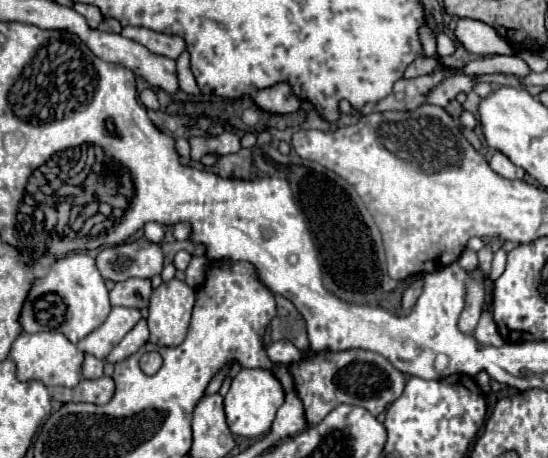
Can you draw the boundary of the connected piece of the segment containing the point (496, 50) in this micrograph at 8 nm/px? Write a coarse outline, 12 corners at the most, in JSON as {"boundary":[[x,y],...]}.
{"boundary":[[460,18],[456,38],[472,54],[514,56],[492,26]]}

